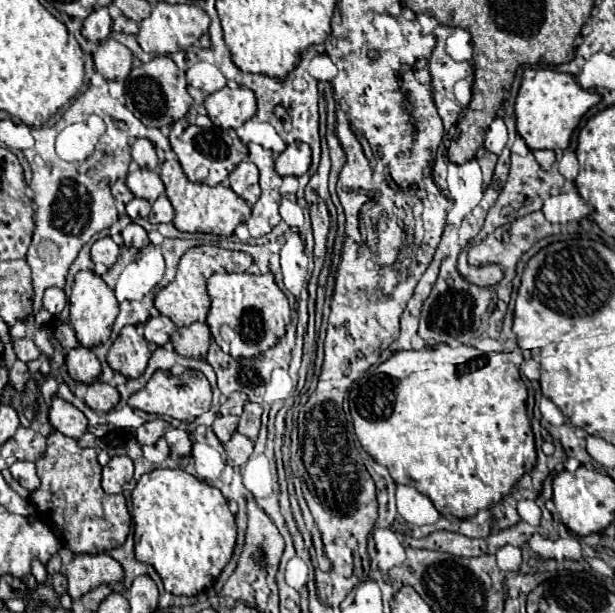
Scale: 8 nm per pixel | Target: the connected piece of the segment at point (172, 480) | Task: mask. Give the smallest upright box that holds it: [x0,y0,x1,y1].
[131,468,237,596]

